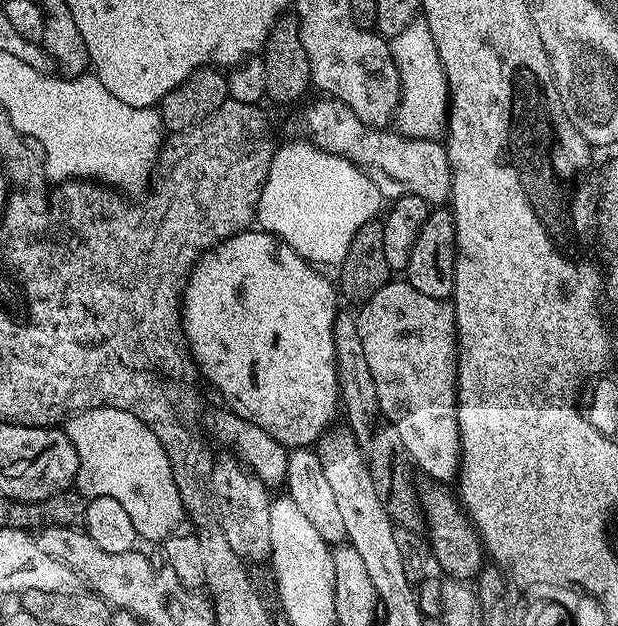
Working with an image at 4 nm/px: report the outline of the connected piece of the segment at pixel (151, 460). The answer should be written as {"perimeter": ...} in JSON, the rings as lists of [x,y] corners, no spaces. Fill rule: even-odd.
{"perimeter":[[[90,407],[71,415],[65,420],[64,430],[68,441],[76,449],[78,458],[78,477],[76,487],[83,496],[91,500],[96,498],[112,498],[118,501],[128,513],[129,520],[135,526],[135,533],[139,540],[157,544],[179,530],[178,522],[183,522],[184,512],[180,493],[176,489],[176,481],[172,477],[172,465],[152,429],[144,425],[132,413],[115,407]]]}

